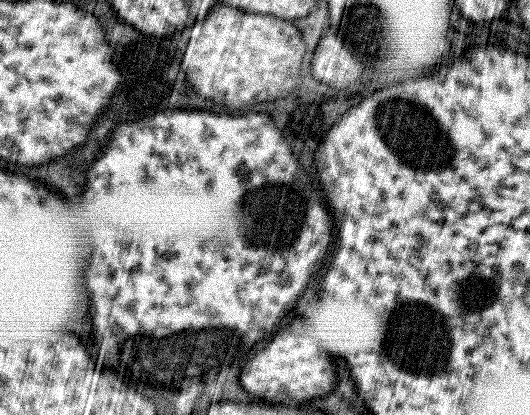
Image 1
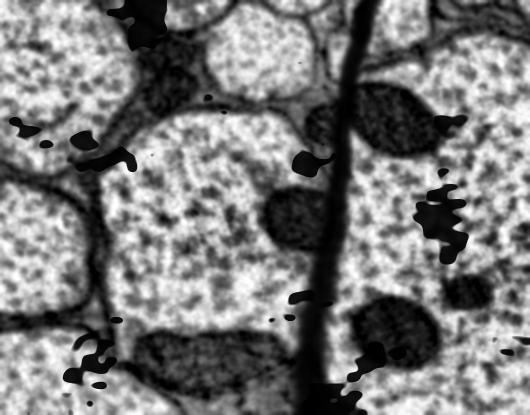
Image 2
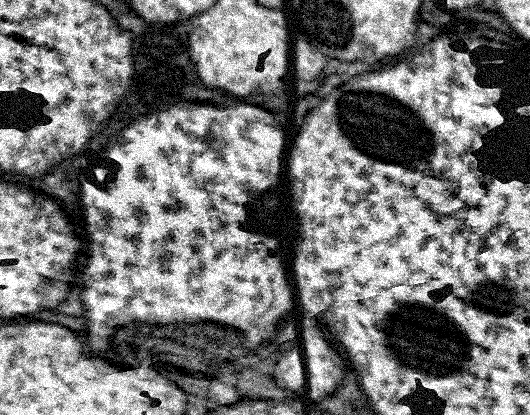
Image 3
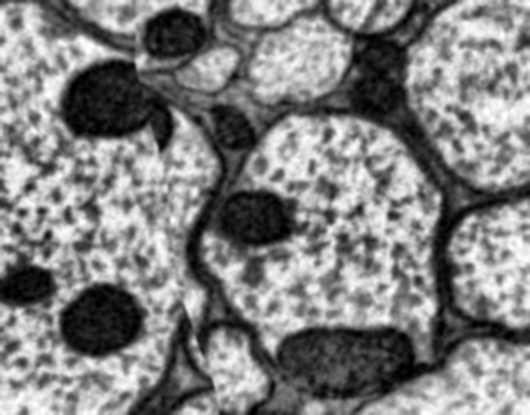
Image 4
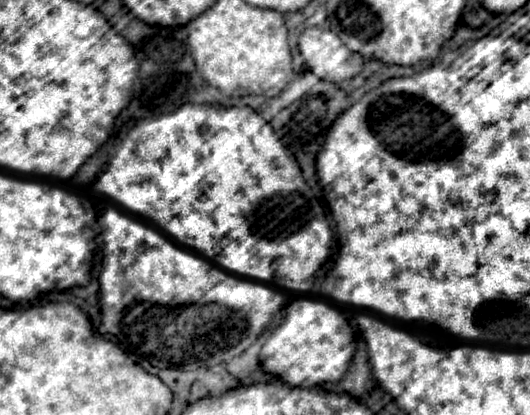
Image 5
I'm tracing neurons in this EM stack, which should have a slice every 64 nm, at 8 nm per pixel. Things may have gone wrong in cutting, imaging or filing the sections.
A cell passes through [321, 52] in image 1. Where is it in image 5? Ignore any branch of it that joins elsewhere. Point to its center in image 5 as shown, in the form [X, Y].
[324, 51]

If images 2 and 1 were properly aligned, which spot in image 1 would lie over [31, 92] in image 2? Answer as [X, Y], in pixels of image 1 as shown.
[18, 86]

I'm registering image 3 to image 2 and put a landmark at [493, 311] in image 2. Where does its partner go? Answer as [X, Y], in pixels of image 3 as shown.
[513, 317]

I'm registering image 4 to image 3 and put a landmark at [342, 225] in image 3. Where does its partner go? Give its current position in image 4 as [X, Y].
[150, 204]

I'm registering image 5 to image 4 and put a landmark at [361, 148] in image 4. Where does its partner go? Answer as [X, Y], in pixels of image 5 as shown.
[167, 151]

